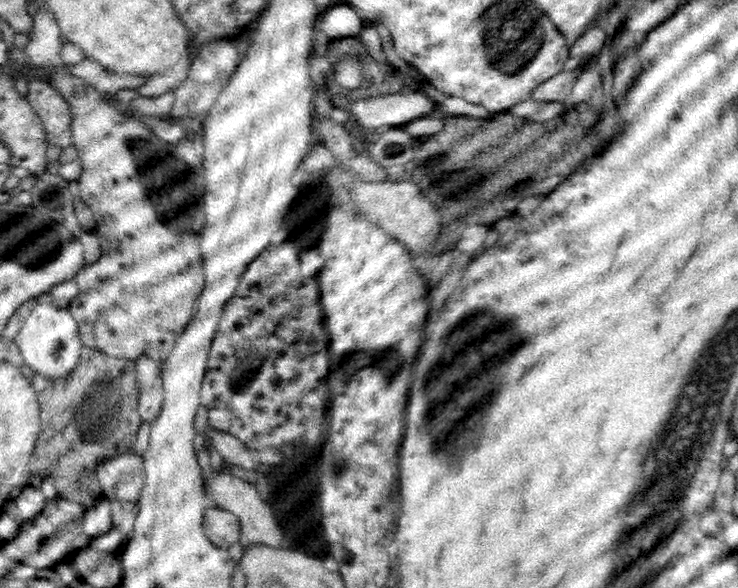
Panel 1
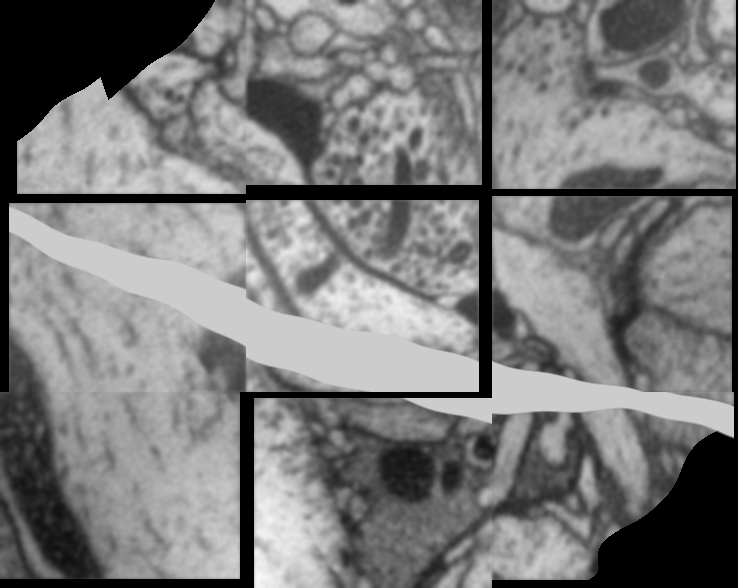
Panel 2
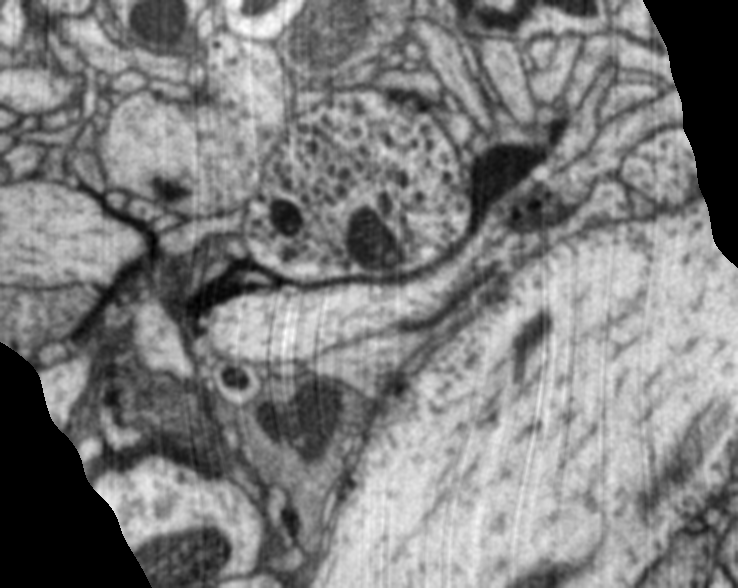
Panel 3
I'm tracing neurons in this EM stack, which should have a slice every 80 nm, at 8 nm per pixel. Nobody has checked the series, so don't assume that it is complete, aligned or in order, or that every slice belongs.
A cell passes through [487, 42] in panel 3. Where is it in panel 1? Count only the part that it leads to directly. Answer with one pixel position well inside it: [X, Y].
[222, 528]

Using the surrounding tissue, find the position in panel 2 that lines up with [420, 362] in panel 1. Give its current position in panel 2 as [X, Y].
[272, 295]

